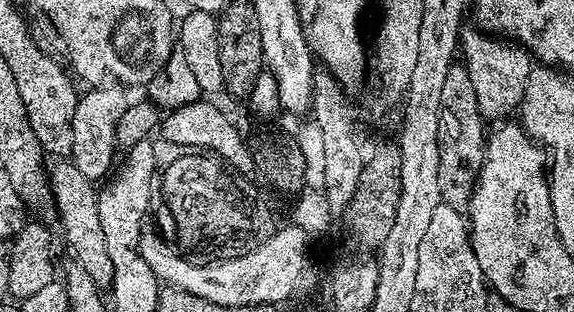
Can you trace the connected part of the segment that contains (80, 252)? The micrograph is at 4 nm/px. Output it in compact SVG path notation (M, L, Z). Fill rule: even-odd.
M59 160L55 167L49 170L49 185L51 197L55 199L57 226L63 229L63 238L71 249L74 265L85 268L89 276L93 276L96 286L110 287L113 280L113 263L105 248L104 233L101 232L98 215L98 193L94 181L86 178L84 173L74 166L70 160Z

